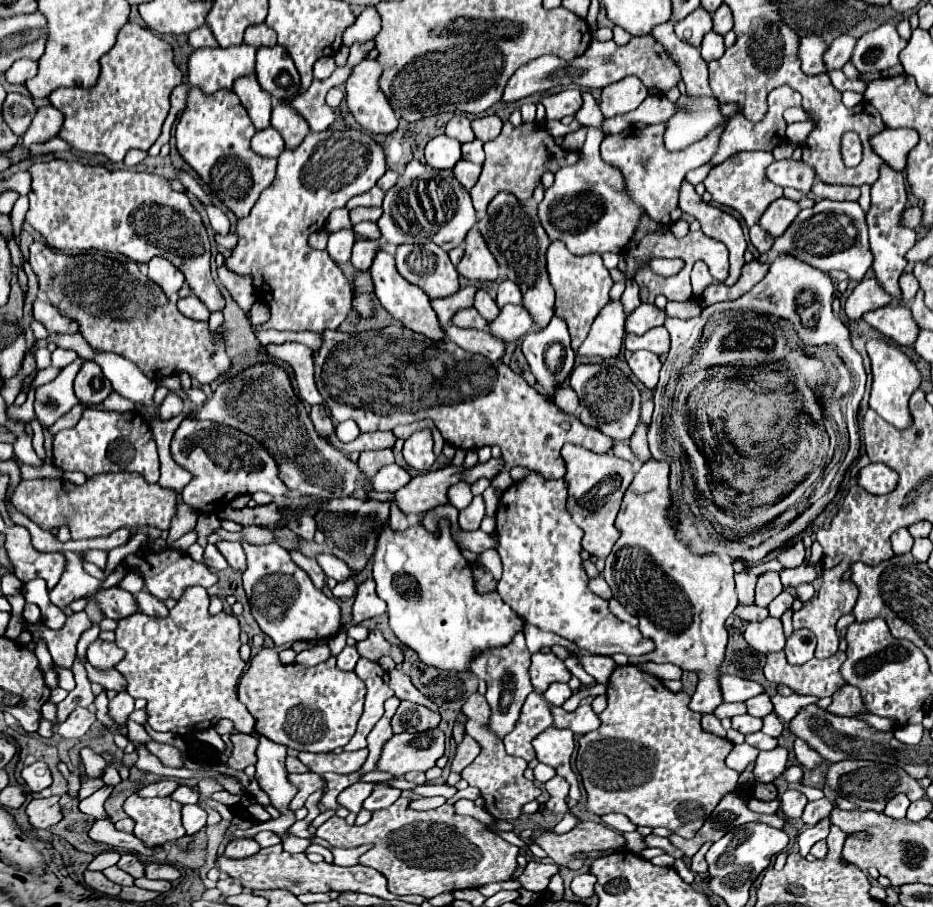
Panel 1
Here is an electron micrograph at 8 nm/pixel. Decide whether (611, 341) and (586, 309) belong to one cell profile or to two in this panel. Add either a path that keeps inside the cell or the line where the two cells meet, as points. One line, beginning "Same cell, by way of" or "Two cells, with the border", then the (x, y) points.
Two cells, with the border (576, 352), (587, 338), (593, 321), (595, 321), (601, 309), (610, 300)

